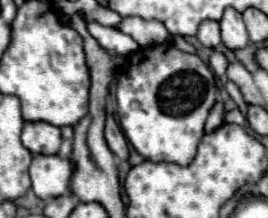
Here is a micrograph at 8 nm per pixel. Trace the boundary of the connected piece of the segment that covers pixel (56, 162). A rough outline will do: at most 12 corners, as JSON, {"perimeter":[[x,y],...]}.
{"perimeter":[[33,156],[33,192],[41,200],[69,190],[71,160]]}

